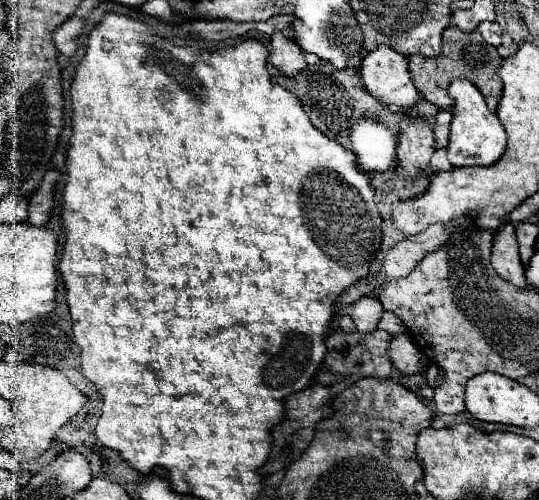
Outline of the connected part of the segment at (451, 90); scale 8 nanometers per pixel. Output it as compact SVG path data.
M454 80L448 86L448 94L454 98L454 118L450 124L450 144L448 144L448 160L452 166L492 166L502 158L506 150L506 130L498 116L488 110L478 88L468 80Z

